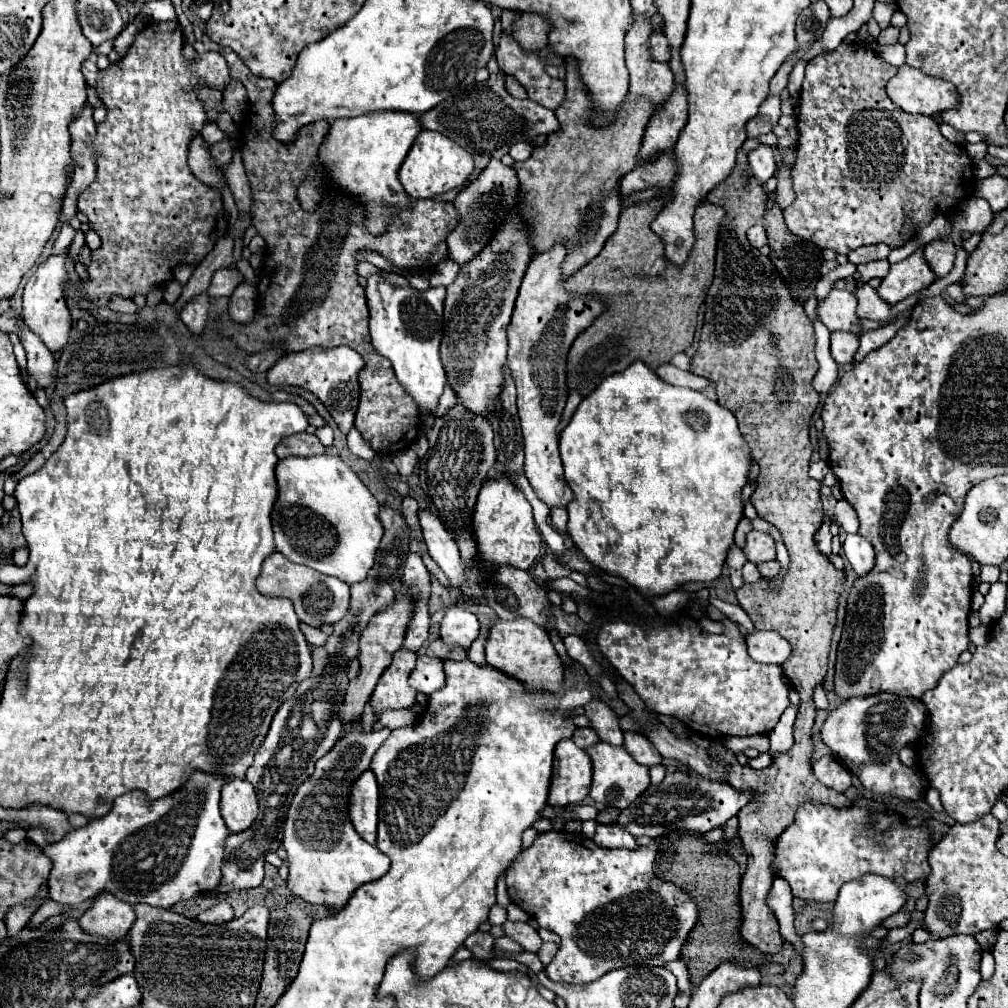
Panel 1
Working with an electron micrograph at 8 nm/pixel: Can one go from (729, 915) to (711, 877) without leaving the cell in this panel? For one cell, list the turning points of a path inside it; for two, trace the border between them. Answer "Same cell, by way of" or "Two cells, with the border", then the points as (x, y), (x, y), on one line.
Same cell, by way of (715, 897)

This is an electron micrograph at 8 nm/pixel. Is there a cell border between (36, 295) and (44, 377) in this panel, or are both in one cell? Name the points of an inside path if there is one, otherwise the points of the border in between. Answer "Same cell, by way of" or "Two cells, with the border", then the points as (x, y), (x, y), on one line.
Two cells, with the border (23, 324), (26, 324), (26, 327), (32, 333), (35, 333), (35, 336), (38, 336), (53, 354), (57, 355)

